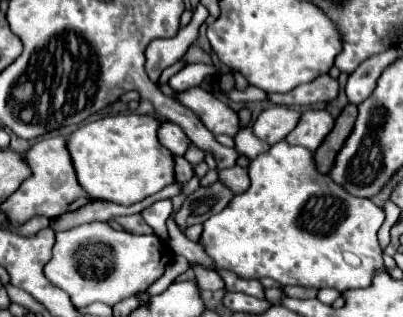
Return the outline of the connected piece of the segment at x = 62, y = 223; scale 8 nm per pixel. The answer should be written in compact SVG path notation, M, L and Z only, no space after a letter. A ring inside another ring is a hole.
M173 183L173 185L165 187L163 191L159 191L159 193L155 193L132 206L115 205L115 203L91 199L85 207L65 213L63 217L51 219L51 227L55 231L65 231L65 229L71 229L71 227L77 227L83 223L91 223L91 221L109 221L113 217L133 215L142 212L155 201L169 199L175 195L179 195L179 183Z

